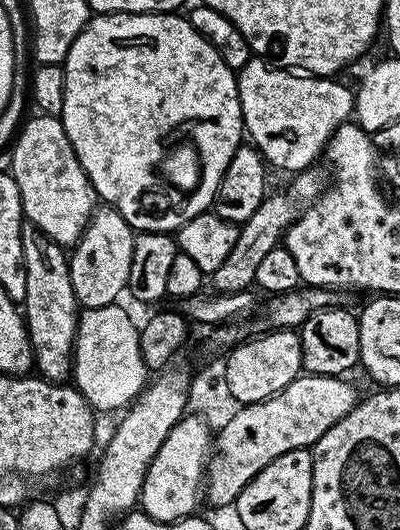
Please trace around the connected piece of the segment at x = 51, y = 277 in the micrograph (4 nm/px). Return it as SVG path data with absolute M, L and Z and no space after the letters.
M25 222L21 231L27 288L22 309L29 333L30 350L39 376L50 382L65 382L72 373L74 339L78 331L80 304L72 287L65 248L52 242L37 226Z

